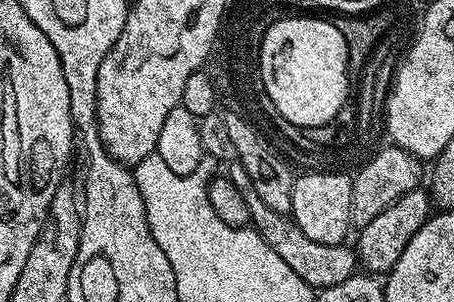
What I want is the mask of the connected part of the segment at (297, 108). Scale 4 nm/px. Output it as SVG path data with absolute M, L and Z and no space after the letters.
M277 23L266 36L266 51L262 51L262 67L266 67L266 87L268 94L274 97L278 107L286 110L289 118L303 124L330 119L333 110L341 103L342 95L352 87L352 80L348 74L347 50L344 37L340 31L334 31L327 24L305 23Z

